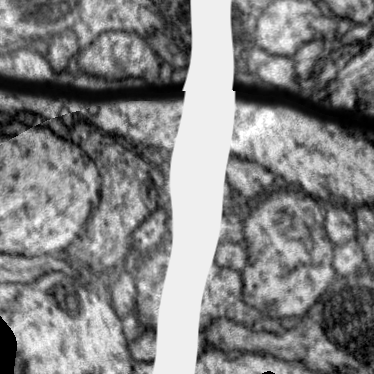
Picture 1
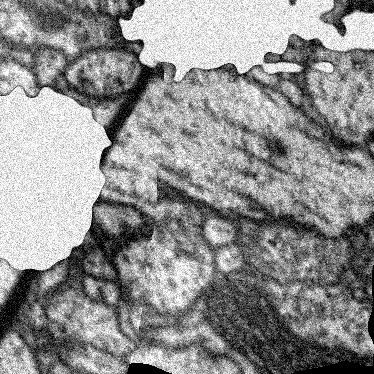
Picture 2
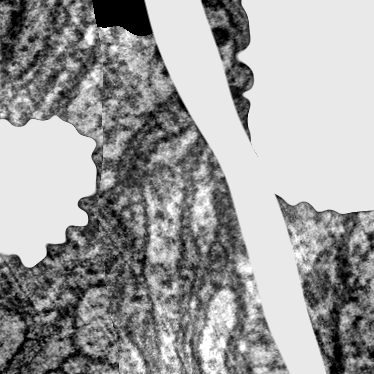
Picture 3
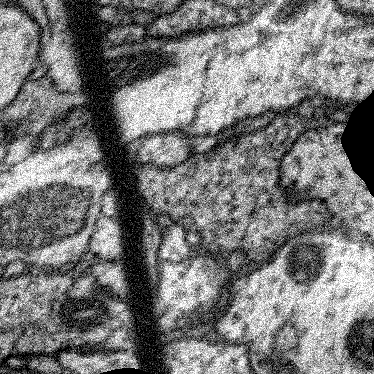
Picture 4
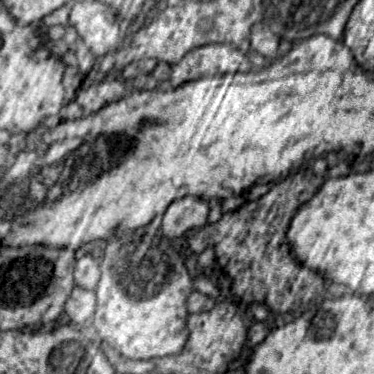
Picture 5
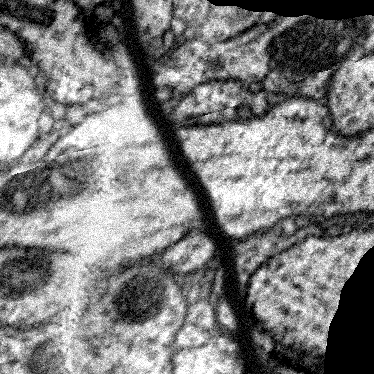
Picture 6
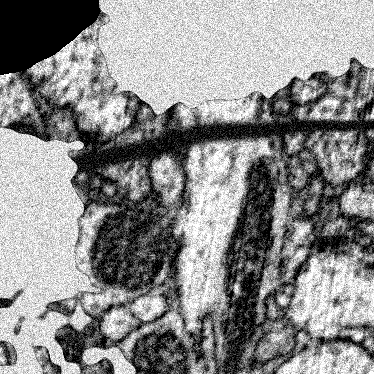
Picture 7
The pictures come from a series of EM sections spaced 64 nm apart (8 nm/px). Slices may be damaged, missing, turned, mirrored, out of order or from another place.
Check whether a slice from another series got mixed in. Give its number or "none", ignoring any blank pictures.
3

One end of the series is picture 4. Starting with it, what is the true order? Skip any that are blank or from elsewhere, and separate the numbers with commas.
4, 7, 5, 6, 1, 2

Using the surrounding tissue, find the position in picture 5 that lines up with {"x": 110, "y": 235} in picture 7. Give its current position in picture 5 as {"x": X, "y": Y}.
{"x": 161, "y": 279}

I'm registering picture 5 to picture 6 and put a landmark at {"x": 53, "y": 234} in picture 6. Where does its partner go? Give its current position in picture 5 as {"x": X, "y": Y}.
{"x": 47, "y": 239}

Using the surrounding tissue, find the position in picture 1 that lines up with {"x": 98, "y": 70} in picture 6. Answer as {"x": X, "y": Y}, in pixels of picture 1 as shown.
{"x": 332, "y": 82}

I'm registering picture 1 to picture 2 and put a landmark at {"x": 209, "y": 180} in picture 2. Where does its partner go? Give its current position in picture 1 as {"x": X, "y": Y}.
{"x": 319, "y": 175}

